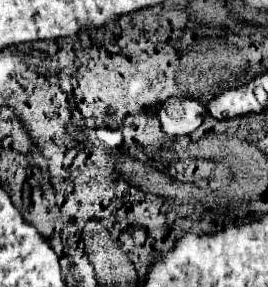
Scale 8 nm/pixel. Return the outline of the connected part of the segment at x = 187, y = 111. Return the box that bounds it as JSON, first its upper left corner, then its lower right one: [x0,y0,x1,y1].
[157,98,207,136]

